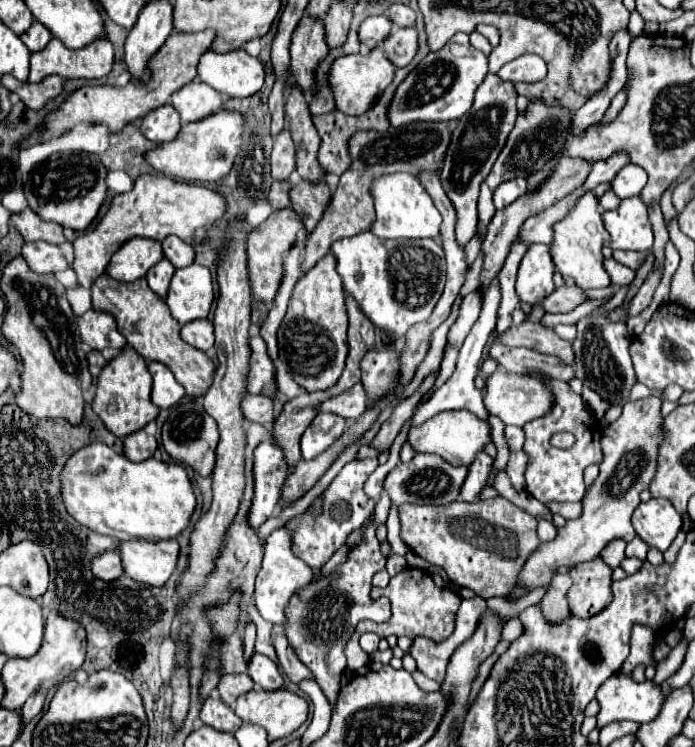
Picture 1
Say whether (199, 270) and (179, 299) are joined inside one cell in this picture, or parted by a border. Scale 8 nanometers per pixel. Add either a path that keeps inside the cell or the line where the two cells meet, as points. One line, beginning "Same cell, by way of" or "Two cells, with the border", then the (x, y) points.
Same cell, by way of (187, 291)

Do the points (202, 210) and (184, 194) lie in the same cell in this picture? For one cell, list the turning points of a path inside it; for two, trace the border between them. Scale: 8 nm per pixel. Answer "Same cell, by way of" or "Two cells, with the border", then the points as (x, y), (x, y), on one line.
Same cell, by way of (196, 199)

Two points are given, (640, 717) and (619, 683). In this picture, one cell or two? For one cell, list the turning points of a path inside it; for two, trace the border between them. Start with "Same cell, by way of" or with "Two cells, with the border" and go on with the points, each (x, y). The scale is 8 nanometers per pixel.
Same cell, by way of (631, 699)

